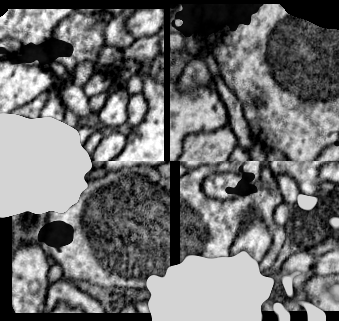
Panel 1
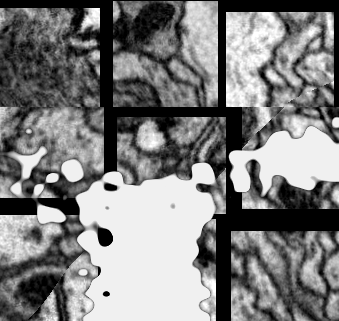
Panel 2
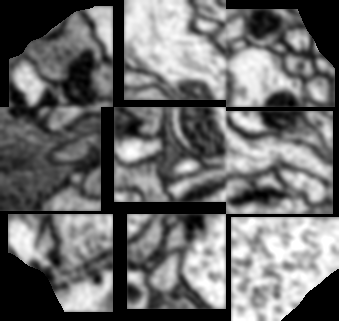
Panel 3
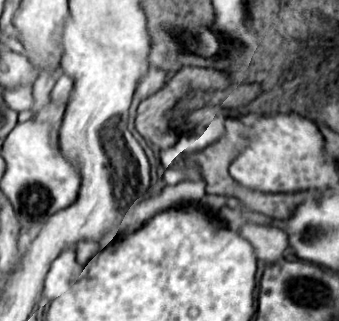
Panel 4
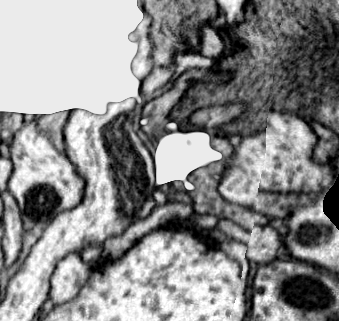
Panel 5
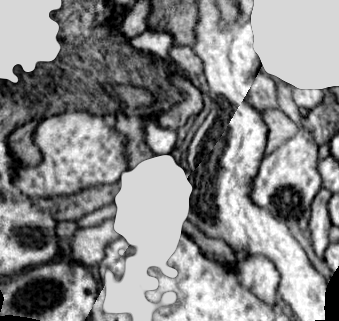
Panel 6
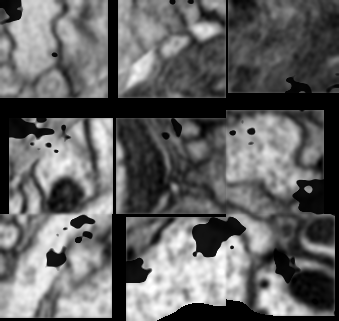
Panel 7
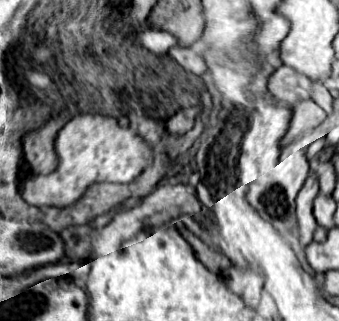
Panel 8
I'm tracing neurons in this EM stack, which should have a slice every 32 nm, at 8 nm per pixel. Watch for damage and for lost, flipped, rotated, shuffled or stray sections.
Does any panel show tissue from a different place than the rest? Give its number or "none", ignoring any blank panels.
1

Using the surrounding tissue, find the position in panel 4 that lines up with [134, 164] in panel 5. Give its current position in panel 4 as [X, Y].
[128, 164]

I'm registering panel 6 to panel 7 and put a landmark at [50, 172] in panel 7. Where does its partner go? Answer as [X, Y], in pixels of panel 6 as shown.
[303, 179]

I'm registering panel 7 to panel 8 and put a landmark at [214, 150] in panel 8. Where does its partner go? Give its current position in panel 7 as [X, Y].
[152, 158]

